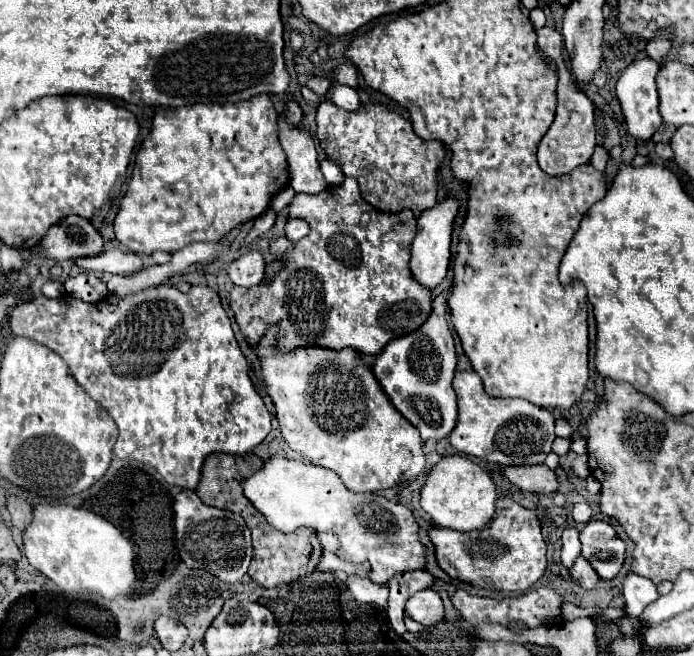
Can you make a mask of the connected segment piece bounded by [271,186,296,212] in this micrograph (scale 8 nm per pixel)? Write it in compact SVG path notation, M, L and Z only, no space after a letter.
M287 186L281 190L281 192L275 194L275 198L273 198L273 202L271 202L271 208L273 208L275 212L281 212L283 208L291 203L295 194L296 192L290 186Z

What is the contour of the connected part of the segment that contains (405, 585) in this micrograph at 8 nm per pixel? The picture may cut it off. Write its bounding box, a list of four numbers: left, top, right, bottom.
[387,570,433,634]

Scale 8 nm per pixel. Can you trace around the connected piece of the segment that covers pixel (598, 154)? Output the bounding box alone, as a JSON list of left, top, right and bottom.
[591,146,609,170]

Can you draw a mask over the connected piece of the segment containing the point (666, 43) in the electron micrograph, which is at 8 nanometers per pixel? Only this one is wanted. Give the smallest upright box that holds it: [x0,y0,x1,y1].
[647,32,671,64]

